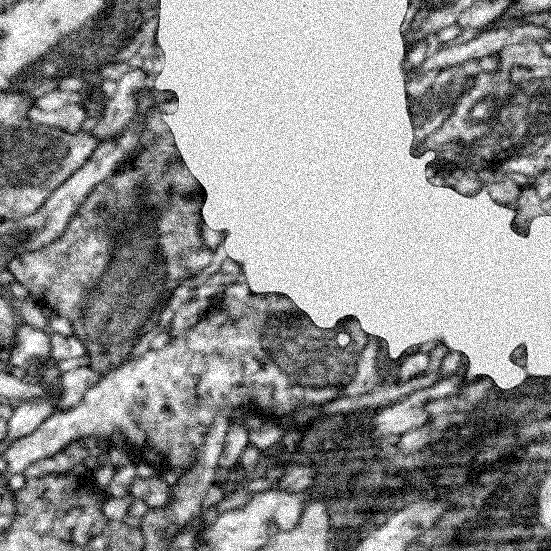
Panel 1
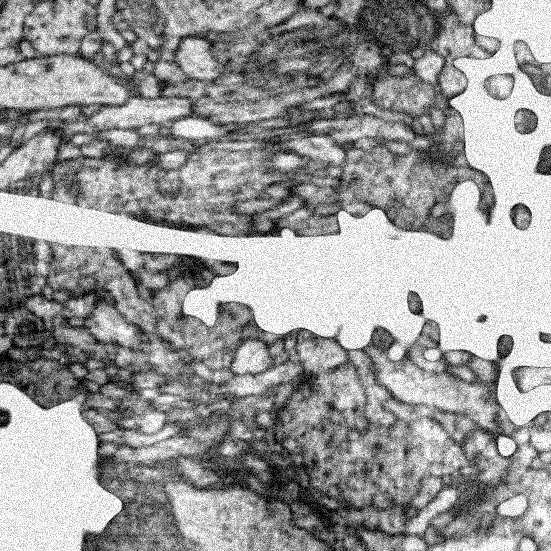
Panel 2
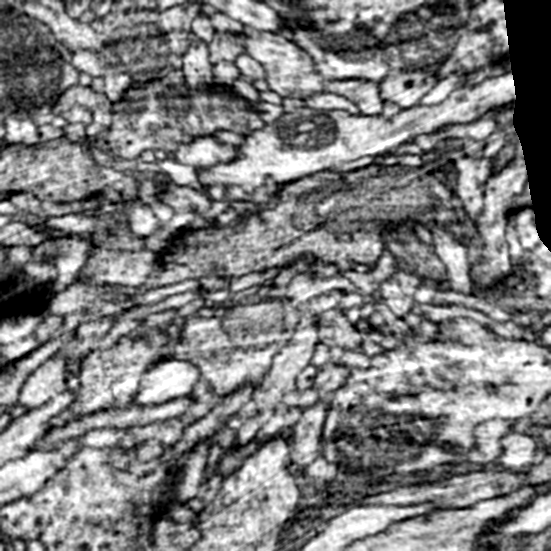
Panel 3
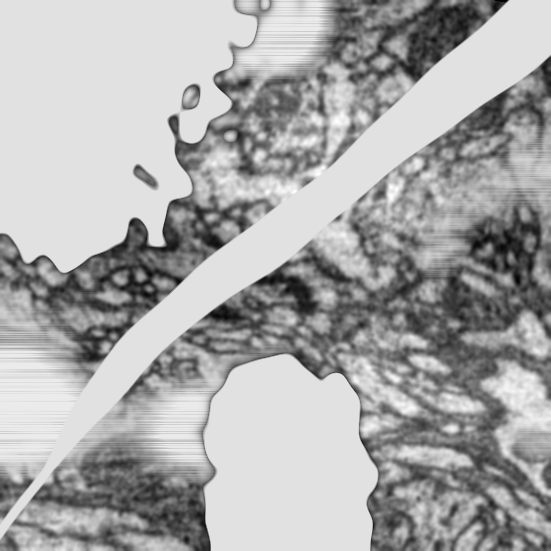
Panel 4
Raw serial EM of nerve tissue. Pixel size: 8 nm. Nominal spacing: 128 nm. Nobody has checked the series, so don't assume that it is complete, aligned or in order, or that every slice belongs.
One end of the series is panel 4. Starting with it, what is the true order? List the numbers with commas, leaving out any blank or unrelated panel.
4, 3, 2, 1

